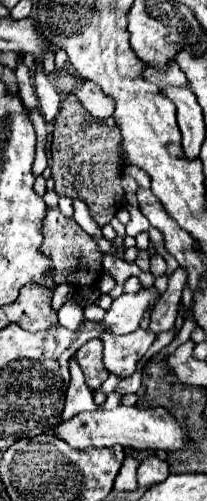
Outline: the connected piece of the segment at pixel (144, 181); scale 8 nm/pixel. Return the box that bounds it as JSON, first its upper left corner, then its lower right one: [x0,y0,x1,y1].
[126,166,150,188]

